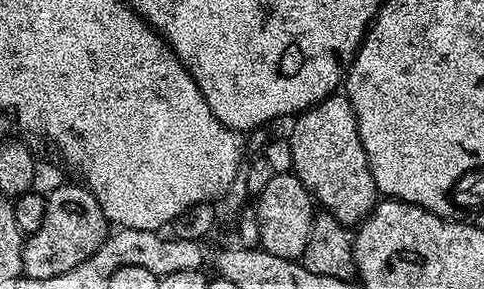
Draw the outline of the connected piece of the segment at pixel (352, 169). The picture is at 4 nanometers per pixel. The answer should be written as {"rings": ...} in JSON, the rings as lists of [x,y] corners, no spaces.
{"rings":[[[337,91],[330,97],[323,97],[317,105],[304,110],[295,118],[292,125],[292,150],[294,151],[294,163],[292,172],[317,202],[320,201],[327,212],[332,213],[345,227],[359,226],[372,213],[378,200],[378,190],[374,183],[374,175],[370,163],[366,159],[366,151],[362,147],[362,139],[358,131],[358,119],[350,99],[343,92]]]}

